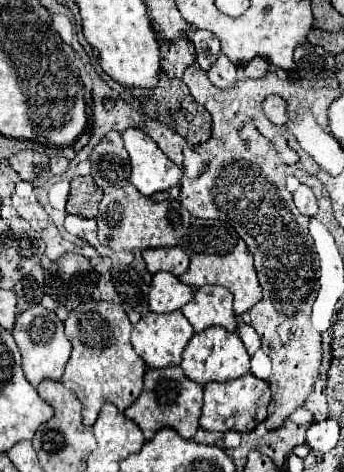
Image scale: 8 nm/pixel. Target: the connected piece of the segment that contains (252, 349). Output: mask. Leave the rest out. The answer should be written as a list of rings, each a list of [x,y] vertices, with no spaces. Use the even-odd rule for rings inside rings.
[[[240,323],[238,325],[238,335],[240,335],[240,339],[242,339],[242,343],[244,343],[244,347],[246,347],[246,351],[250,353],[250,355],[254,355],[258,349],[260,349],[260,337],[258,337],[258,333],[256,333],[256,329],[252,327],[252,325],[246,325],[246,323]]]

